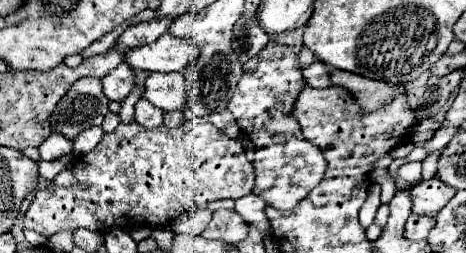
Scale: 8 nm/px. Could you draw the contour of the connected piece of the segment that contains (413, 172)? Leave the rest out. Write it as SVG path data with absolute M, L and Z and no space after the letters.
M404 163L404 165L400 165L400 169L398 169L400 177L406 179L406 181L410 181L410 183L418 183L418 181L422 179L420 171L422 171L422 165L420 165L420 163Z

